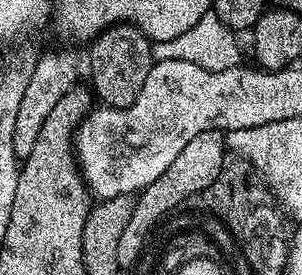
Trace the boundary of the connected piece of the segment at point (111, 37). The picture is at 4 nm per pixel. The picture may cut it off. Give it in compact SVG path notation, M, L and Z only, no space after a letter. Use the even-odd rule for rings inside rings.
M116 23L90 40L90 47L92 83L90 86L98 102L109 107L133 105L137 93L141 93L141 85L145 85L145 77L153 62L152 40L129 23Z

